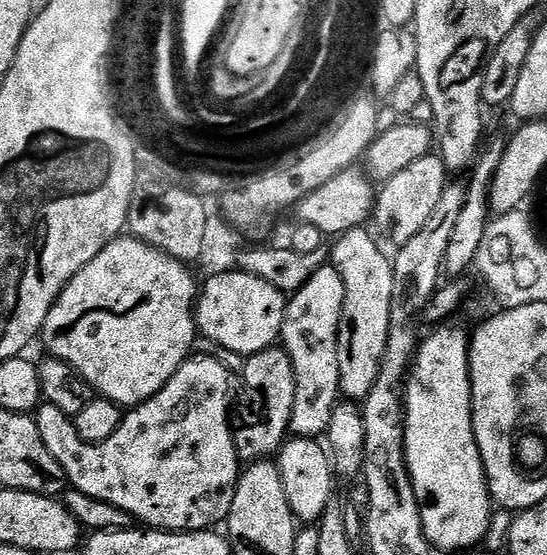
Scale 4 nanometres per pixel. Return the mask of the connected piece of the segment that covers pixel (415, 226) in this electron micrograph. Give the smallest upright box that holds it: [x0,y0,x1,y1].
[373,154,449,246]

